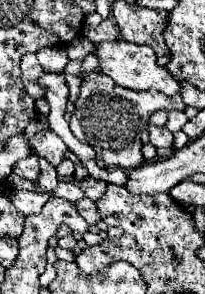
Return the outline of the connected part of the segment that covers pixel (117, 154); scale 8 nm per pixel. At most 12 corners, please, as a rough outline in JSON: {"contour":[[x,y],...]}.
{"contour":[[101,72],[81,84],[71,132],[99,168],[141,166],[141,130],[182,96],[117,86]]}

